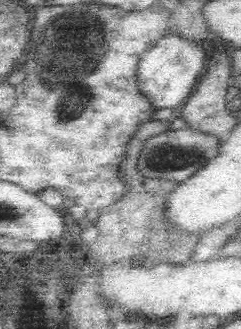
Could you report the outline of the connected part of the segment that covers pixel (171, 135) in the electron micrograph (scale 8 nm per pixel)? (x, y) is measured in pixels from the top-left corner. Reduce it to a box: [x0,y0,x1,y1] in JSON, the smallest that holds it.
[137,127,222,180]

